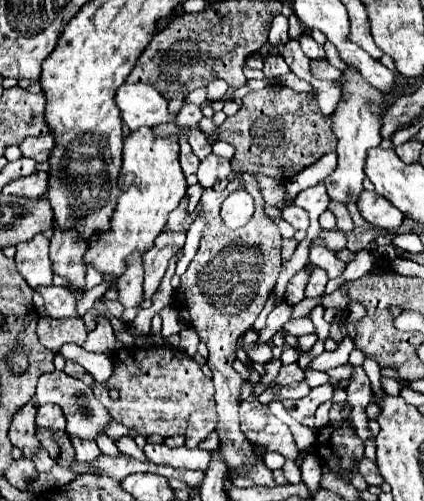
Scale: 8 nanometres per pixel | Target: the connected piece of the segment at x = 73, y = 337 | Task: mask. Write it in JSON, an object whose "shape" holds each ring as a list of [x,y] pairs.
{"shape":[[[41,307],[37,311],[37,315],[39,315],[37,335],[39,335],[39,343],[43,347],[58,354],[61,345],[67,343],[83,345],[83,341],[87,337],[87,333],[83,331],[83,319],[79,319],[79,317],[55,319],[45,311],[45,307]]]}

